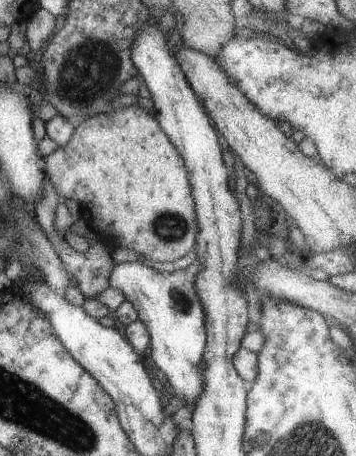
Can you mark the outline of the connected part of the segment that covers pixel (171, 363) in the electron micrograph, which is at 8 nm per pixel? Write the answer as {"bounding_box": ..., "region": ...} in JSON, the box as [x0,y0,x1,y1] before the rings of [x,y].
{"bounding_box":[108,262,206,403],"region":[[[114,262],[108,275],[110,287],[122,291],[146,325],[150,345],[146,359],[168,378],[174,395],[183,403],[195,403],[202,395],[202,355],[206,347],[206,312],[197,289],[184,269],[160,272],[143,262]]]}

